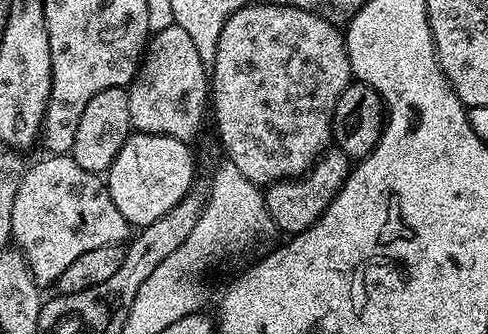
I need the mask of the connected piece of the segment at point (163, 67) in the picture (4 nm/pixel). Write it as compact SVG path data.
M177 24L158 31L142 55L136 77L128 87L128 104L134 129L142 134L167 135L181 141L190 141L207 110L209 80L192 39Z

